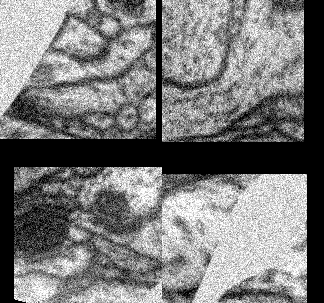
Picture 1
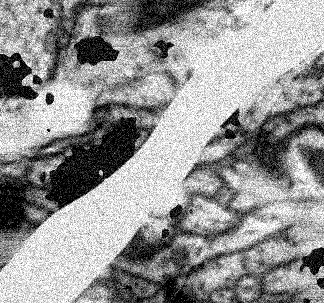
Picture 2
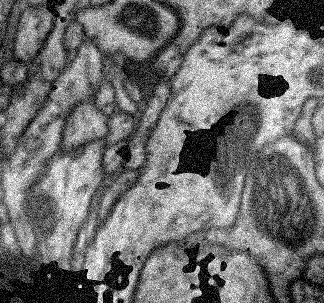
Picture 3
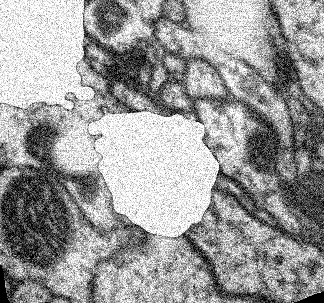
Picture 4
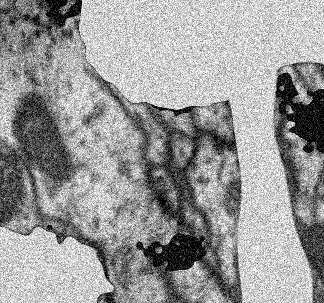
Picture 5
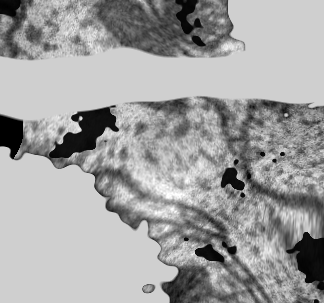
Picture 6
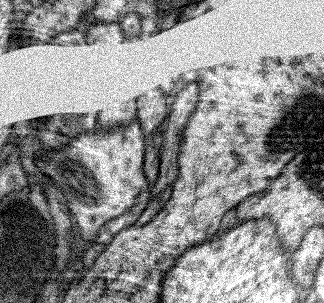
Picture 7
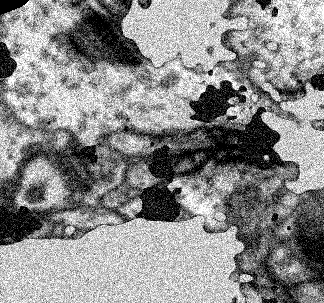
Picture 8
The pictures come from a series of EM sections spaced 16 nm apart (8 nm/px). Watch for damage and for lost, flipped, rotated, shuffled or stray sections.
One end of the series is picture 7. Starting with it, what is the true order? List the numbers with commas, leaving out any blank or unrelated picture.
7, 8, 6, 1, 2, 4, 3, 5

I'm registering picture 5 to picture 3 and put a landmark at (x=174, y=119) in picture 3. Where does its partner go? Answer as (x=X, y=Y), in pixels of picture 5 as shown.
(x=103, y=111)

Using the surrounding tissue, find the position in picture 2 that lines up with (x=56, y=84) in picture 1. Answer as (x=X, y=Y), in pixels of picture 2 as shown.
(x=194, y=268)

